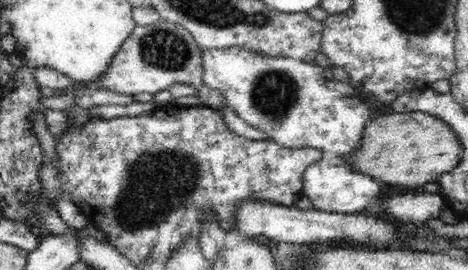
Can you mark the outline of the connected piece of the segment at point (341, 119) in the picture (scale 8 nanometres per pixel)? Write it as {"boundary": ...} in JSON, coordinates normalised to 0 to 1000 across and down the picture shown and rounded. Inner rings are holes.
{"boundary":[[[491,174],[440,189],[432,207],[432,274],[434,307],[481,363],[476,393],[498,407],[543,478],[566,489],[573,515],[611,548],[677,548],[682,559],[714,563],[722,581],[748,574],[771,544],[774,485],[793,452],[793,400],[763,352],[750,307],[718,296],[707,256],[677,237],[605,211],[583,215]]]}

